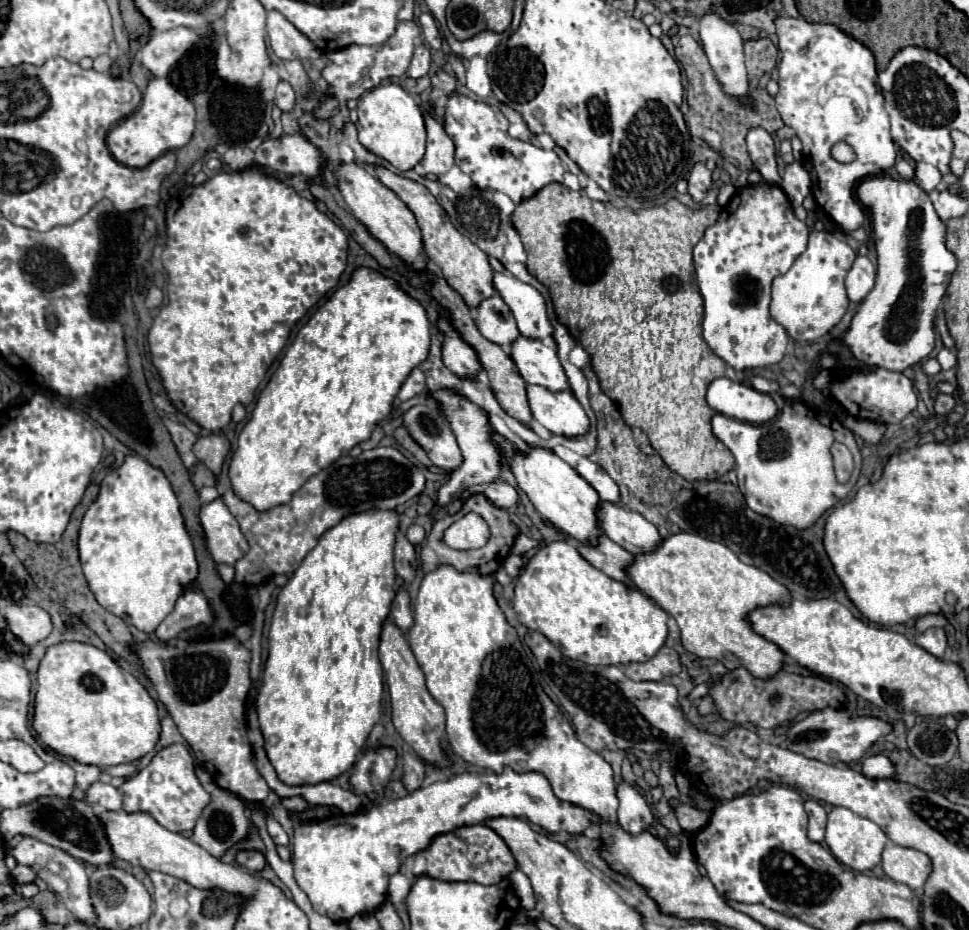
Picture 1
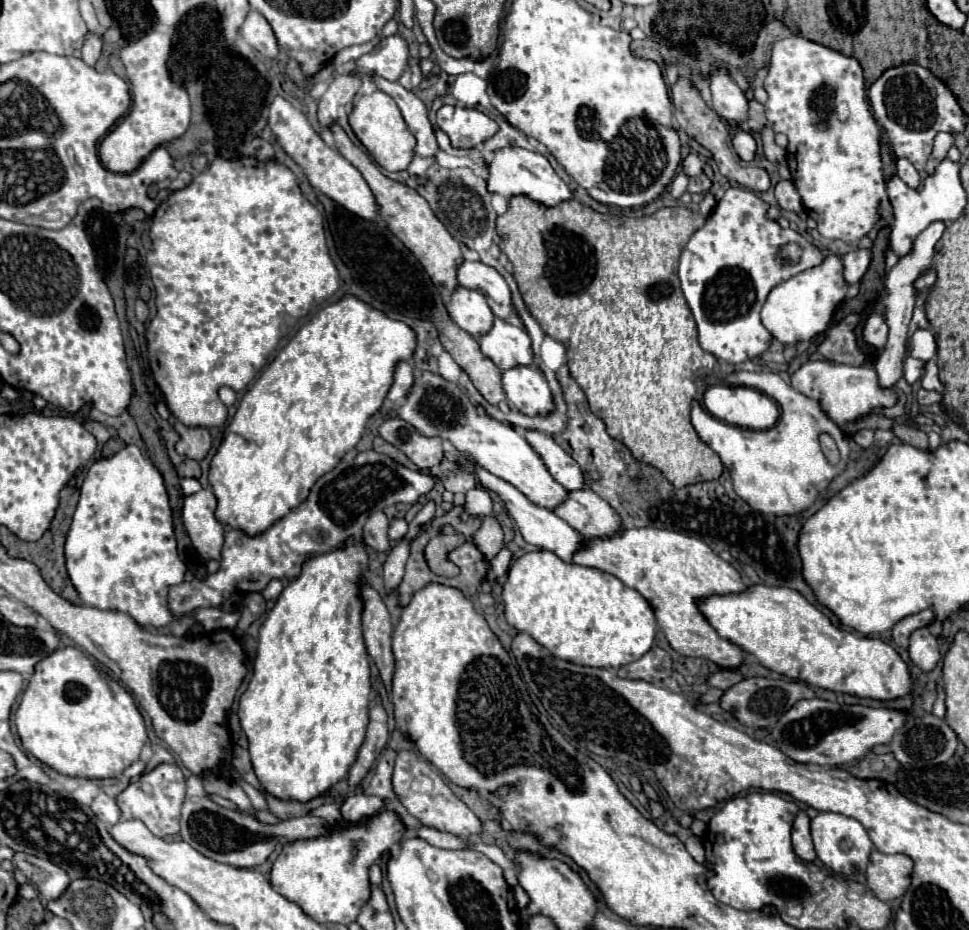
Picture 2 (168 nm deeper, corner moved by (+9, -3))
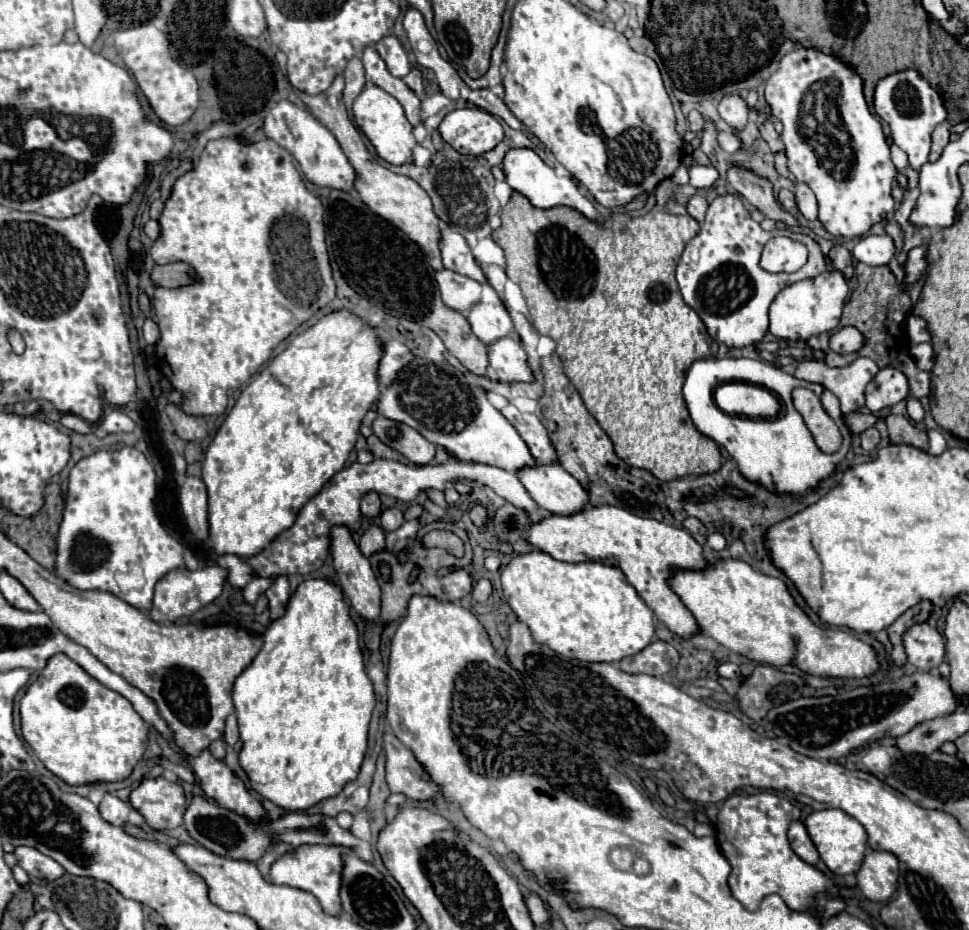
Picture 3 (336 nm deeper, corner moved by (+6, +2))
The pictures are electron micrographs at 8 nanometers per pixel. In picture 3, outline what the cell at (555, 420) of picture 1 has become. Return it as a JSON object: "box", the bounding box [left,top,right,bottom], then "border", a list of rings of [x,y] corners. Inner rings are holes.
{"box":[487,336,531,382],"border":[[[517,336],[499,338],[499,342],[493,342],[487,346],[487,358],[489,366],[495,368],[499,380],[503,382],[531,382],[531,370],[527,368],[527,356],[521,348],[521,342]]]}

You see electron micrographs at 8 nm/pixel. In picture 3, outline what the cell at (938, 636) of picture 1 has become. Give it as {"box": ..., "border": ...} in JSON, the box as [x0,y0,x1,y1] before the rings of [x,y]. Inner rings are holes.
{"box":[903,622,945,670],"border":[[[927,622],[915,624],[903,634],[903,646],[909,664],[919,670],[935,670],[945,658],[943,636]]]}

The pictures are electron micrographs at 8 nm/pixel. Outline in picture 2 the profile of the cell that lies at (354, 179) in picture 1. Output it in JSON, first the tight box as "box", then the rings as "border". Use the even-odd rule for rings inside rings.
{"box":[268,97,378,219],"border":[[[276,97],[270,105],[268,125],[272,127],[280,147],[302,167],[302,171],[306,173],[306,177],[314,189],[328,195],[332,201],[342,205],[346,211],[352,211],[354,215],[360,215],[362,219],[376,219],[378,217],[378,203],[372,195],[372,189],[368,187],[368,183],[360,175],[360,171],[356,167],[352,167],[338,151],[330,149],[322,141],[322,137],[310,127],[310,123],[302,111],[298,111],[284,97]]]}

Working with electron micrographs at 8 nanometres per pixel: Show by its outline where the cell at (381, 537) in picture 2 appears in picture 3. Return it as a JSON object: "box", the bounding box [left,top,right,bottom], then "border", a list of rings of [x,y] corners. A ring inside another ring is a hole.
{"box":[361,492,381,518],"border":[[[367,492],[363,498],[361,498],[361,512],[363,516],[367,518],[373,518],[381,512],[381,502],[379,502],[379,494],[375,492]]]}

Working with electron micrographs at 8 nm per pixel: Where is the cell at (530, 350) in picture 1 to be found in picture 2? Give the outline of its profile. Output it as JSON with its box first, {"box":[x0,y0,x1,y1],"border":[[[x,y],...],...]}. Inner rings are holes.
{"box":[478,317,536,369],"border":[[[496,317],[490,333],[482,335],[478,341],[482,353],[490,357],[500,369],[536,365],[532,355],[532,341],[518,317],[512,317],[510,321]]]}

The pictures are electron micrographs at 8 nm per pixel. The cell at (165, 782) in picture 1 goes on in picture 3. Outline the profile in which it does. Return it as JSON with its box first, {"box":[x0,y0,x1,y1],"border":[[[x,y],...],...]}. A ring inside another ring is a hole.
{"box":[131,778,185,830],"border":[[[161,778],[143,780],[131,792],[131,806],[143,814],[147,824],[155,830],[169,830],[183,824],[185,794],[175,782]]]}

